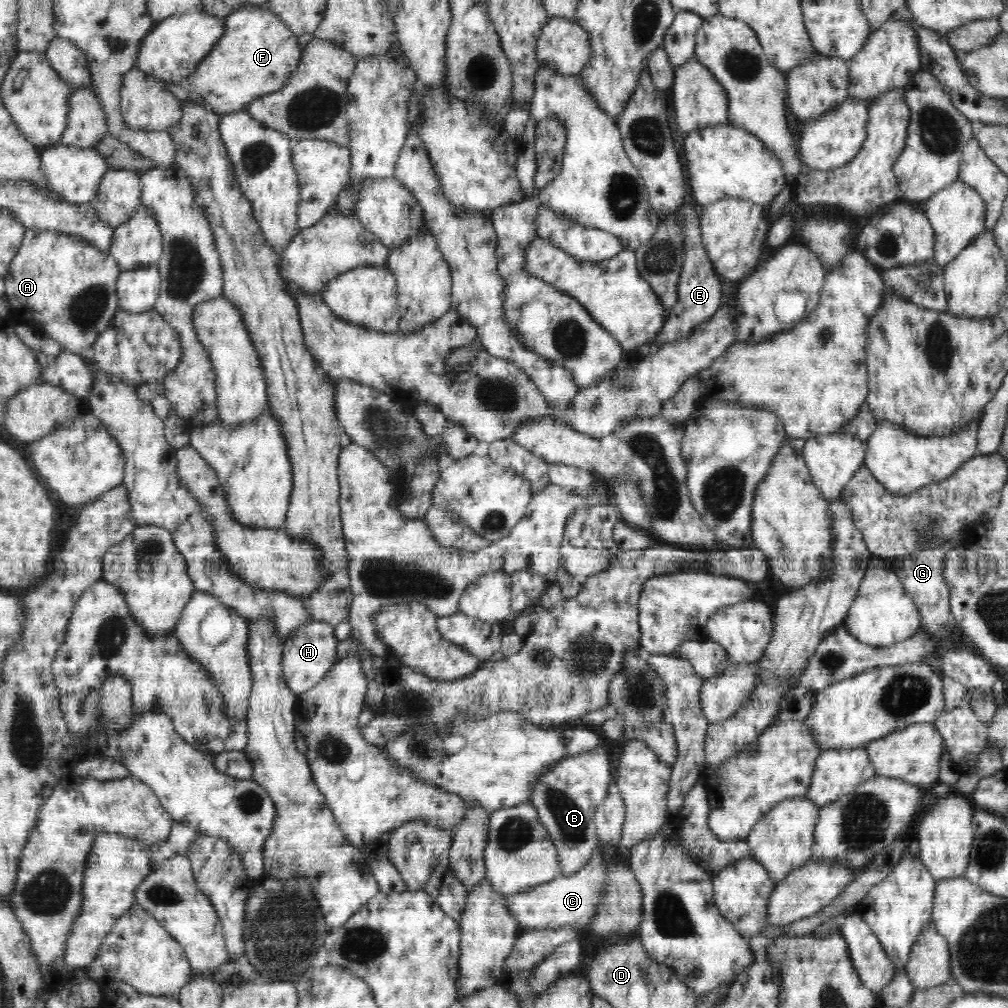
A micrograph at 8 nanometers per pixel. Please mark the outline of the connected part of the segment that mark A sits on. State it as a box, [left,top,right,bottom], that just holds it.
[2,229,120,354]

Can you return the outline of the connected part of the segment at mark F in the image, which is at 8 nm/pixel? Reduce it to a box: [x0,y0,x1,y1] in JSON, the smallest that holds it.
[184,7,304,113]

